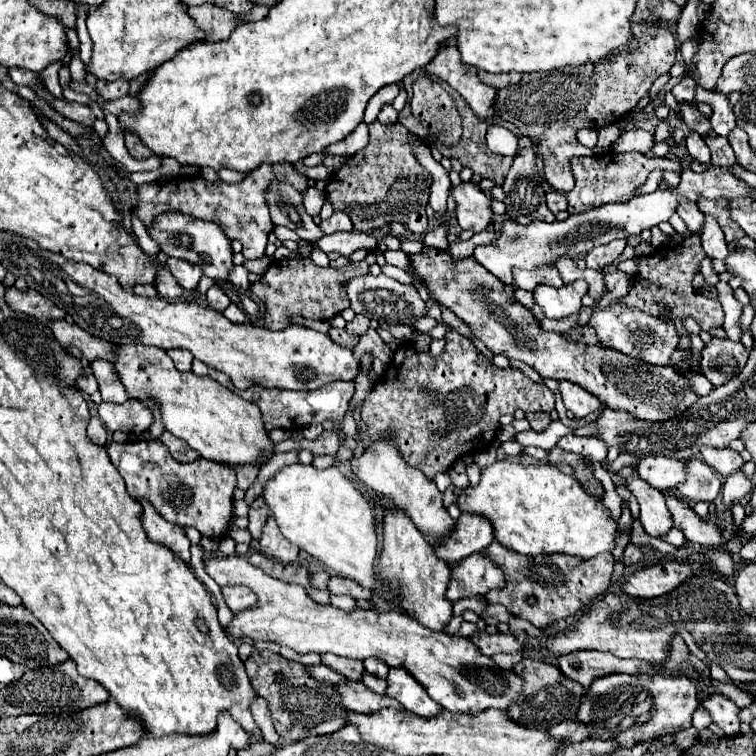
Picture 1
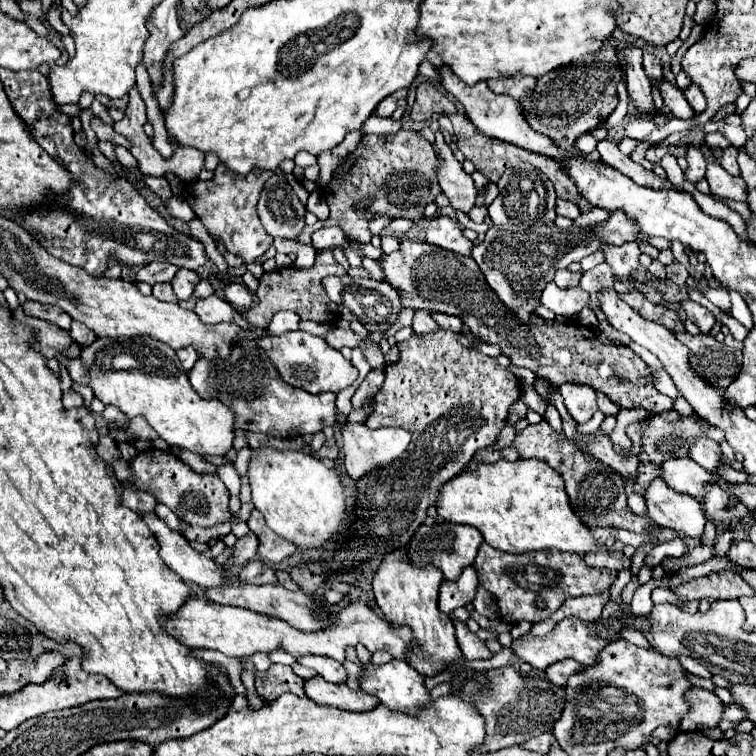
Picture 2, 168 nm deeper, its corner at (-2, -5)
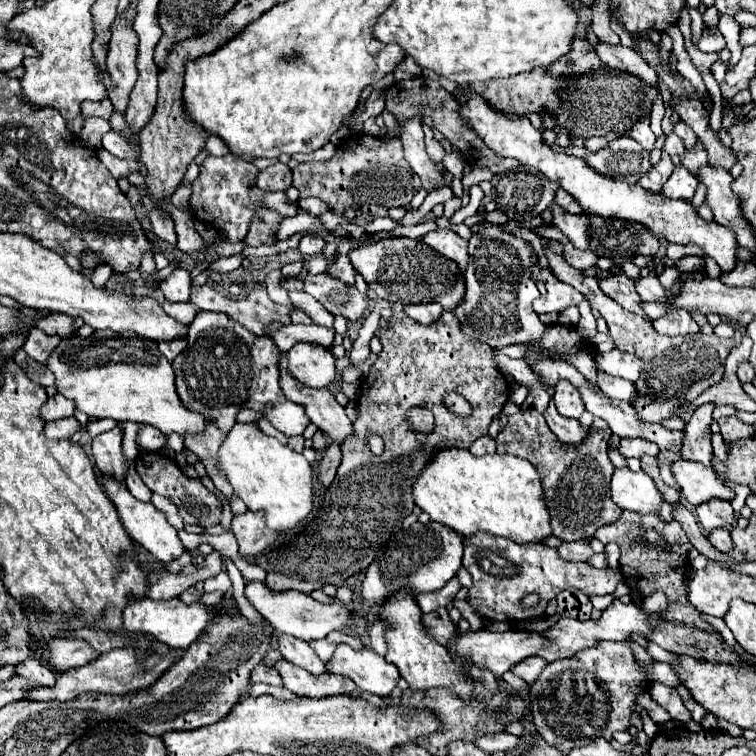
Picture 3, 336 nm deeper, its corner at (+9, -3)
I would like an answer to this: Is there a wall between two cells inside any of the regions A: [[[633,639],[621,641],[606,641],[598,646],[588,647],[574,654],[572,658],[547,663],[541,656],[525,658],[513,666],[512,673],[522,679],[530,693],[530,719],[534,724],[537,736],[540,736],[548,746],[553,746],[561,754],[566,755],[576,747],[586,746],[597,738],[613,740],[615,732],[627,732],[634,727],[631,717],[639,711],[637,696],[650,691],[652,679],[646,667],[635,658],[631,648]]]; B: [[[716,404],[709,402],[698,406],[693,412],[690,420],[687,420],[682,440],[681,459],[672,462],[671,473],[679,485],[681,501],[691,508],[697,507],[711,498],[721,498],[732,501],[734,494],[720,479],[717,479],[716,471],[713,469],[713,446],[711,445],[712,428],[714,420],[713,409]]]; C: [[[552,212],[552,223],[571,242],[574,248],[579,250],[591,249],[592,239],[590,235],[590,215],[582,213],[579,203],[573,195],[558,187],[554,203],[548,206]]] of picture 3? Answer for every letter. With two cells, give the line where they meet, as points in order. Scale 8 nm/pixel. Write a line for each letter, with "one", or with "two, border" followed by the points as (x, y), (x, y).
A: two, border (547, 663), (536, 679), (527, 686)
B: two, border (681, 459), (698, 461), (712, 469)
C: two, border (554, 203), (570, 213), (581, 213)

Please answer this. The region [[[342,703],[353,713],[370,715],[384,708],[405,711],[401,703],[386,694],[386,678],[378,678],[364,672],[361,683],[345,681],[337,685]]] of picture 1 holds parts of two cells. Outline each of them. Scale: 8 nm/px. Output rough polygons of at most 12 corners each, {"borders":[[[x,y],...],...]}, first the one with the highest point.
{"borders":[[[364,672],[361,683],[379,695],[387,691],[386,678]],[[363,683],[337,685],[342,703],[353,713],[370,715],[384,708],[405,711],[389,695]]]}

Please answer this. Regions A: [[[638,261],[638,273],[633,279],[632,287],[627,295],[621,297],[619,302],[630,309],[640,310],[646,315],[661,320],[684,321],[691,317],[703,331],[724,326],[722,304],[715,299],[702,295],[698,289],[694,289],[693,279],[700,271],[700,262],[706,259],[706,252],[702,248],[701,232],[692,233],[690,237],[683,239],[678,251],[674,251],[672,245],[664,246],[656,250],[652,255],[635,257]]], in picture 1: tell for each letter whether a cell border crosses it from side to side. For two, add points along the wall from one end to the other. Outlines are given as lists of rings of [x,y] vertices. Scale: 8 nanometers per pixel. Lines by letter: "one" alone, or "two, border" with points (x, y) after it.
A: one

